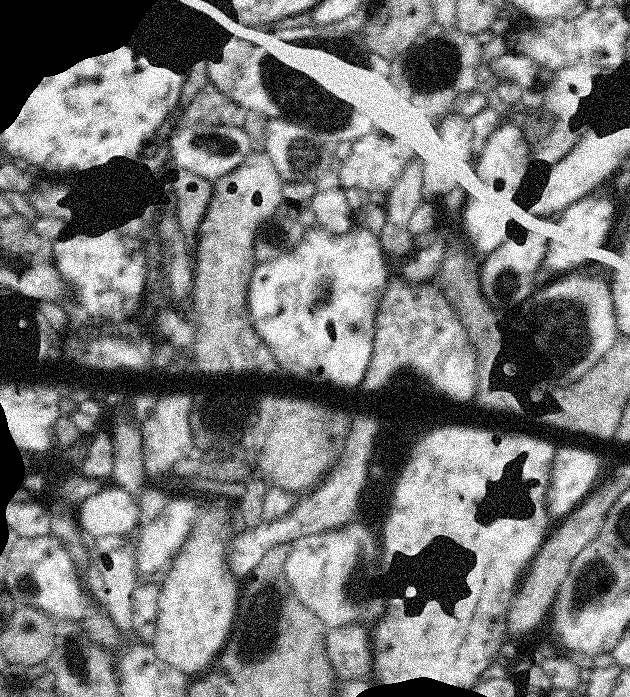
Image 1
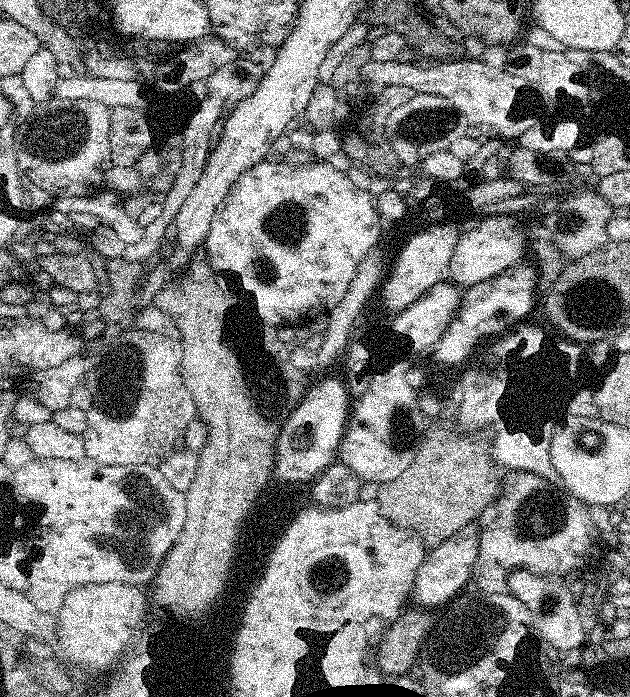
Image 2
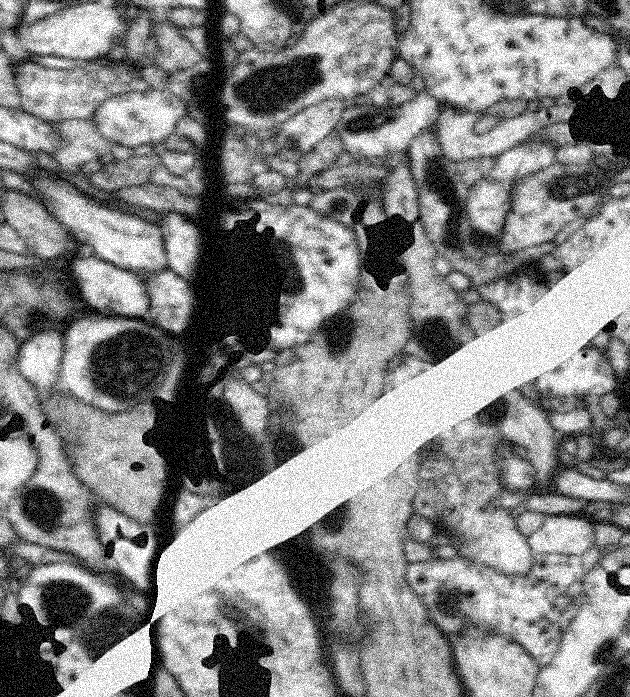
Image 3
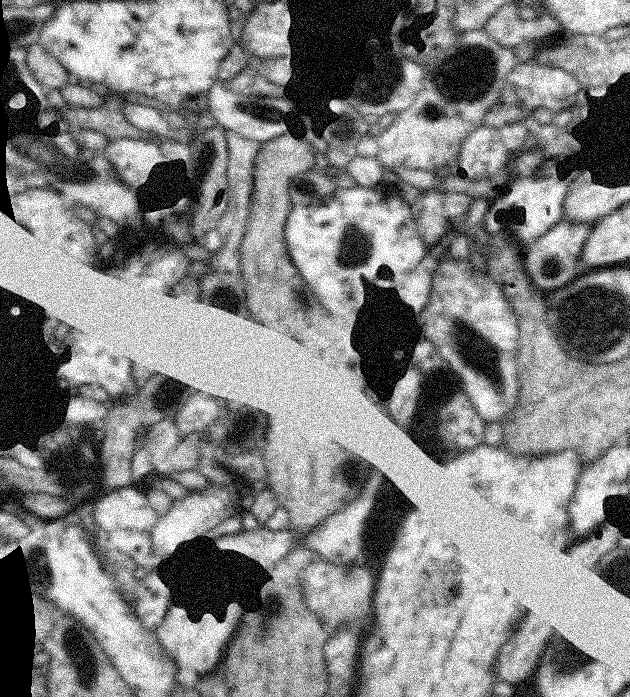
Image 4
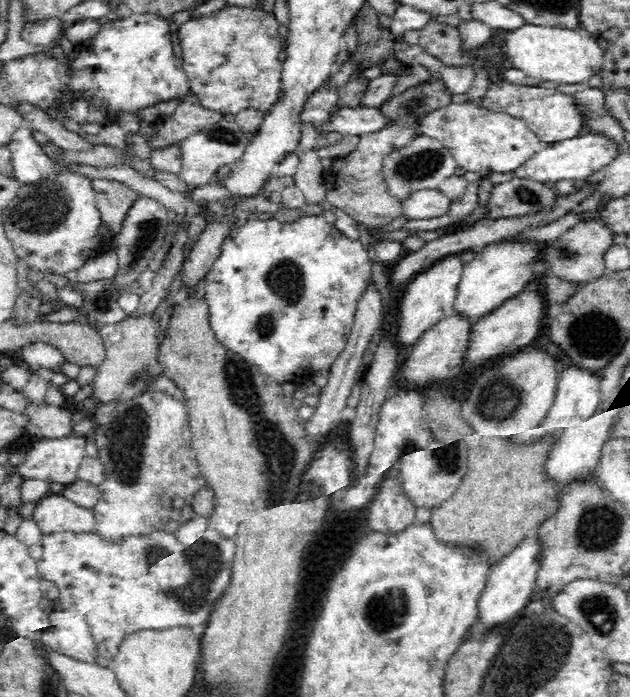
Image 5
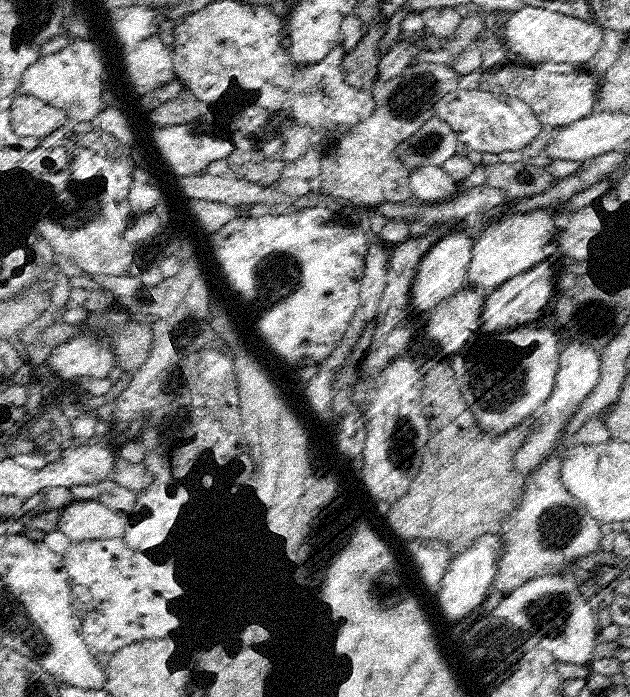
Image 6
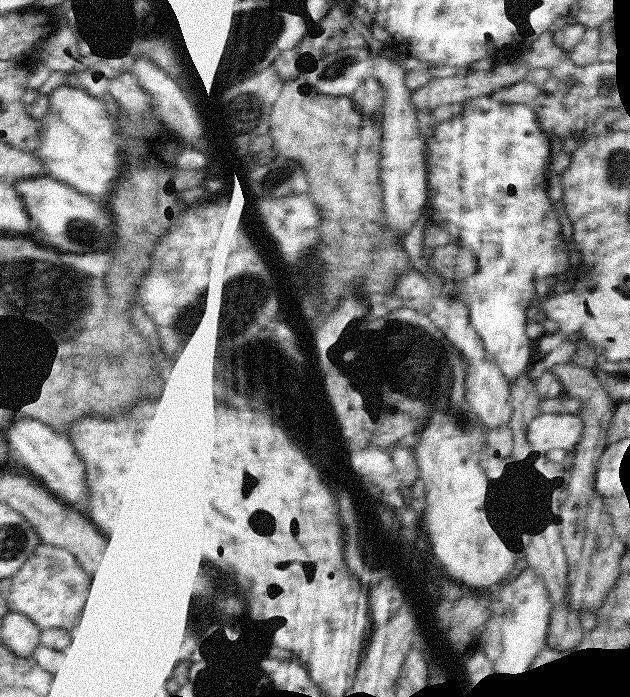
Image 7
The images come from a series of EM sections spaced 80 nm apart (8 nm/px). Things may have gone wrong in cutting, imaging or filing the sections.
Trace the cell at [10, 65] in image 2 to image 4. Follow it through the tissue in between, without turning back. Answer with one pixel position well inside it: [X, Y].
[44, 67]

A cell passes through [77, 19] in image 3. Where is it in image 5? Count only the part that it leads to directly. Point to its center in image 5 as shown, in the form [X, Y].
[565, 56]

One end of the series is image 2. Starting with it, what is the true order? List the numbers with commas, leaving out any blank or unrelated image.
2, 5, 6, 3, 4, 1, 7

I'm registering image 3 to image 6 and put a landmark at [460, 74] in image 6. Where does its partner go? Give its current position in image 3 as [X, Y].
[168, 73]

